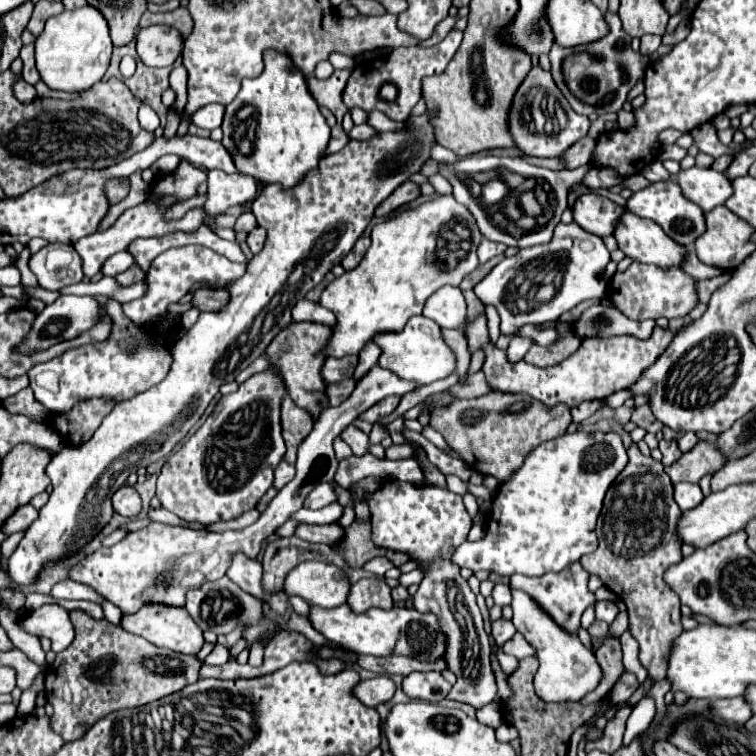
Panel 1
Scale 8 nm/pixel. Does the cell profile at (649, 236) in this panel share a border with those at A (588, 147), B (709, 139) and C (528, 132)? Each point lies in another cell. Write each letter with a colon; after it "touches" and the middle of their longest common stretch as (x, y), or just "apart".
A: apart
B: apart
C: apart

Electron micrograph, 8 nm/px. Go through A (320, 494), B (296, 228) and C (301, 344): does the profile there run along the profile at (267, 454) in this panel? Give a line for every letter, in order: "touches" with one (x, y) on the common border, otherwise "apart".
A: apart
B: touches (171, 453)
C: touches (280, 376)

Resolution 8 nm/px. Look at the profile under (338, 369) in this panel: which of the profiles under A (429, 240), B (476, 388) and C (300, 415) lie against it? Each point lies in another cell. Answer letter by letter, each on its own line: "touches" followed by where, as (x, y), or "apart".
A: touches (341, 357)
B: apart
C: apart

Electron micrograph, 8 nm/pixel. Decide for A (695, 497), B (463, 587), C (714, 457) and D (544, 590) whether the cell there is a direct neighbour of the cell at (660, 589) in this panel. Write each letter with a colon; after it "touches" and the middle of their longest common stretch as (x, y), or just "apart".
A: touches (675, 500)
B: apart
C: touches (668, 475)
D: touches (584, 567)

